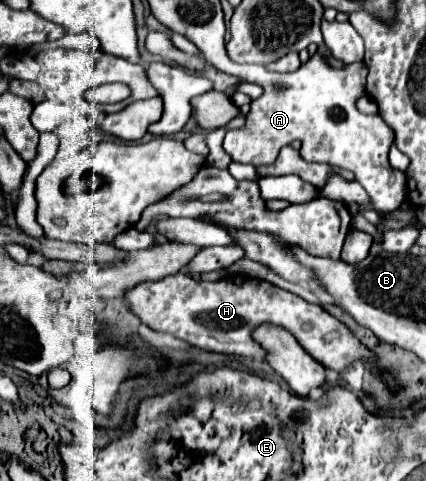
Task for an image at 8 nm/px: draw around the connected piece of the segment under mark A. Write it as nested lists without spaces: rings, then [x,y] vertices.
[[[316,52],[306,64],[302,64],[292,74],[274,74],[274,72],[260,72],[260,80],[264,86],[264,94],[250,103],[250,112],[246,116],[246,126],[240,130],[230,130],[224,138],[224,150],[242,164],[272,164],[278,156],[278,150],[294,140],[302,140],[302,158],[308,162],[326,162],[338,168],[354,172],[354,178],[362,184],[368,194],[368,204],[360,206],[362,210],[380,210],[392,212],[402,206],[406,200],[406,176],[400,170],[394,170],[388,162],[388,150],[394,142],[394,132],[384,124],[380,116],[368,116],[356,110],[356,98],[364,94],[366,86],[366,66],[362,62],[348,64],[342,70],[334,70],[326,64],[326,60]]]

